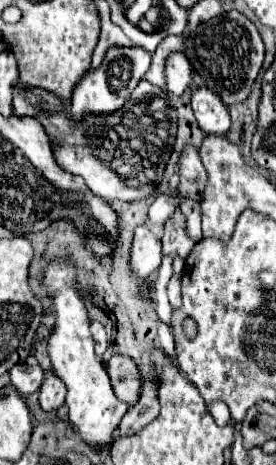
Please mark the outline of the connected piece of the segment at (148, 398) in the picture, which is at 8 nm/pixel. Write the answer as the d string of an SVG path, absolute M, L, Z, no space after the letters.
M148 381L142 385L142 393L140 399L136 401L136 405L132 405L128 409L128 413L124 415L124 419L120 421L118 427L118 435L134 435L138 433L142 427L148 425L148 421L152 421L158 413L158 399L156 399L156 381Z

